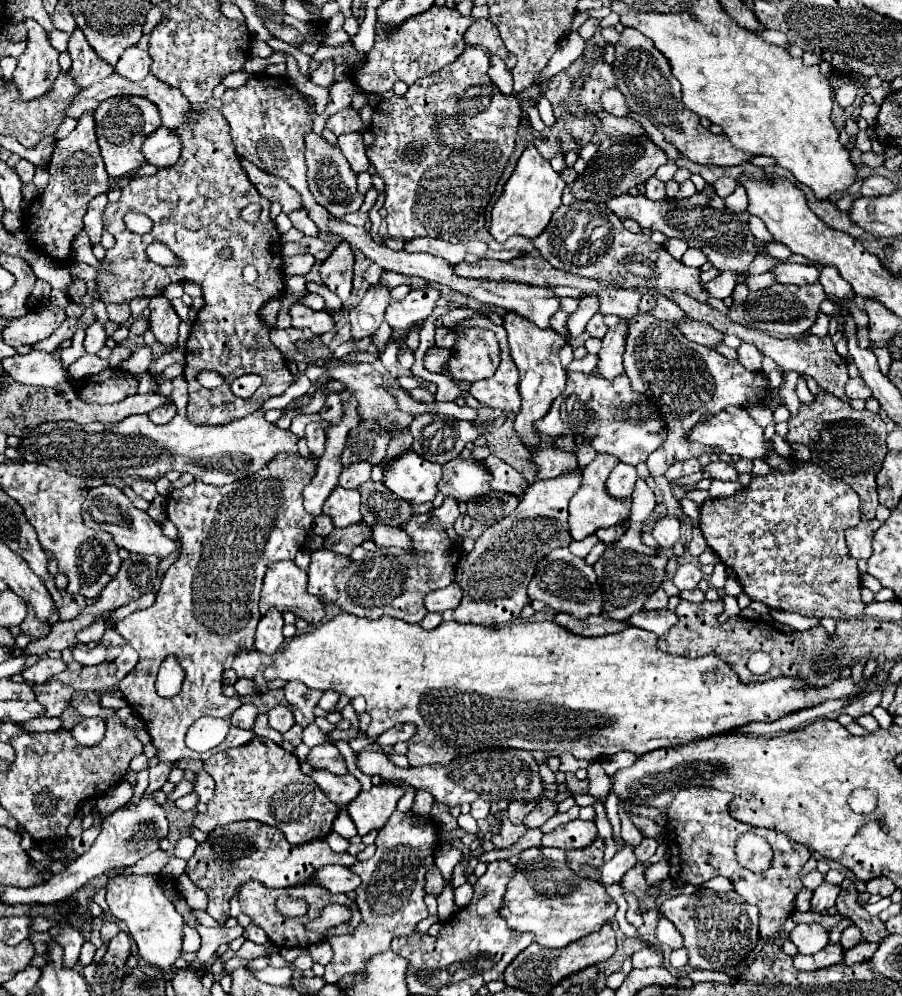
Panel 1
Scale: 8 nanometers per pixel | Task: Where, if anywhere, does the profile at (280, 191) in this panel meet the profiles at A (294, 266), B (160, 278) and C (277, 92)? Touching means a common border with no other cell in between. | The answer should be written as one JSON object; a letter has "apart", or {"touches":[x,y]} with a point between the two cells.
{"A":"apart","B":{"touches":[252,183]},"C":{"touches":[276,175]}}

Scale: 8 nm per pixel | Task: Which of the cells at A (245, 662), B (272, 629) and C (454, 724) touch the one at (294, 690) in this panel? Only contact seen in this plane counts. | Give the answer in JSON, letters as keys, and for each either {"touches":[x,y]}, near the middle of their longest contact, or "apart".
{"A":"apart","B":"apart","C":{"touches":[305,685]}}

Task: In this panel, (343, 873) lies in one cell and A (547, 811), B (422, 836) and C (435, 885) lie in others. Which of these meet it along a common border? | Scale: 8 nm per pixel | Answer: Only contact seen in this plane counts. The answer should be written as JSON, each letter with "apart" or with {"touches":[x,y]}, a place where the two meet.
{"A":"apart","B":{"touches":[357,875]},"C":"apart"}

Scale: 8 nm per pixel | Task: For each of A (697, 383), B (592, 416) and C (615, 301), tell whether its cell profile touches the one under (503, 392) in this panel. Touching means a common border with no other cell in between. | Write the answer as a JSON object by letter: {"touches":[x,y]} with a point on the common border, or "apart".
{"A":"apart","B":"apart","C":"apart"}

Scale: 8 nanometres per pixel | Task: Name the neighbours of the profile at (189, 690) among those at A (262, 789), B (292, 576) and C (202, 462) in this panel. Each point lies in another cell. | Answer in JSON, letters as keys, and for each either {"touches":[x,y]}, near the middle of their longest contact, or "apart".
{"A":{"touches":[228,749]},"B":{"touches":[266,571]},"C":{"touches":[248,475]}}

